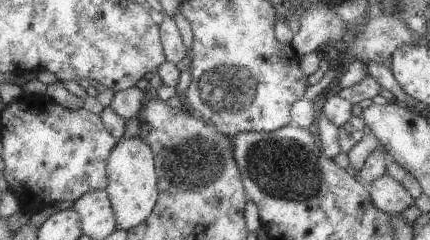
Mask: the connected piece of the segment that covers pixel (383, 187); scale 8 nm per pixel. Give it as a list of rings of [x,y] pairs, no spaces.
[[[384,174],[376,178],[369,186],[365,186],[373,206],[389,216],[400,215],[402,211],[413,205],[414,198],[406,188]]]

